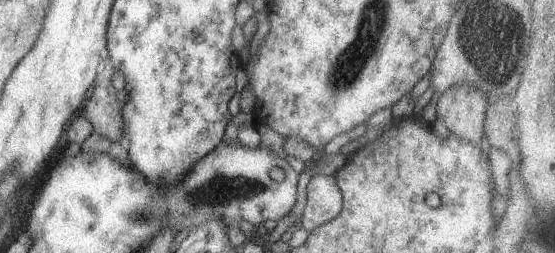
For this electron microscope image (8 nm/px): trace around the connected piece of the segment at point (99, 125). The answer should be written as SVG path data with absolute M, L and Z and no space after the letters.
M105 55L100 70L93 83L92 97L84 101L84 115L94 127L93 133L106 137L108 141L119 141L124 133L124 122L118 103L118 92L112 85L115 69L111 60Z

